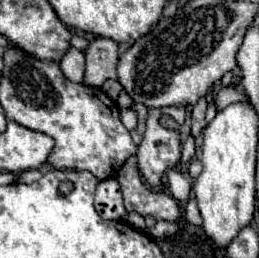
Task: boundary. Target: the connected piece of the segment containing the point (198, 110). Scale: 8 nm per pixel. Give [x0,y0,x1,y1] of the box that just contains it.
[191,98,208,138]

